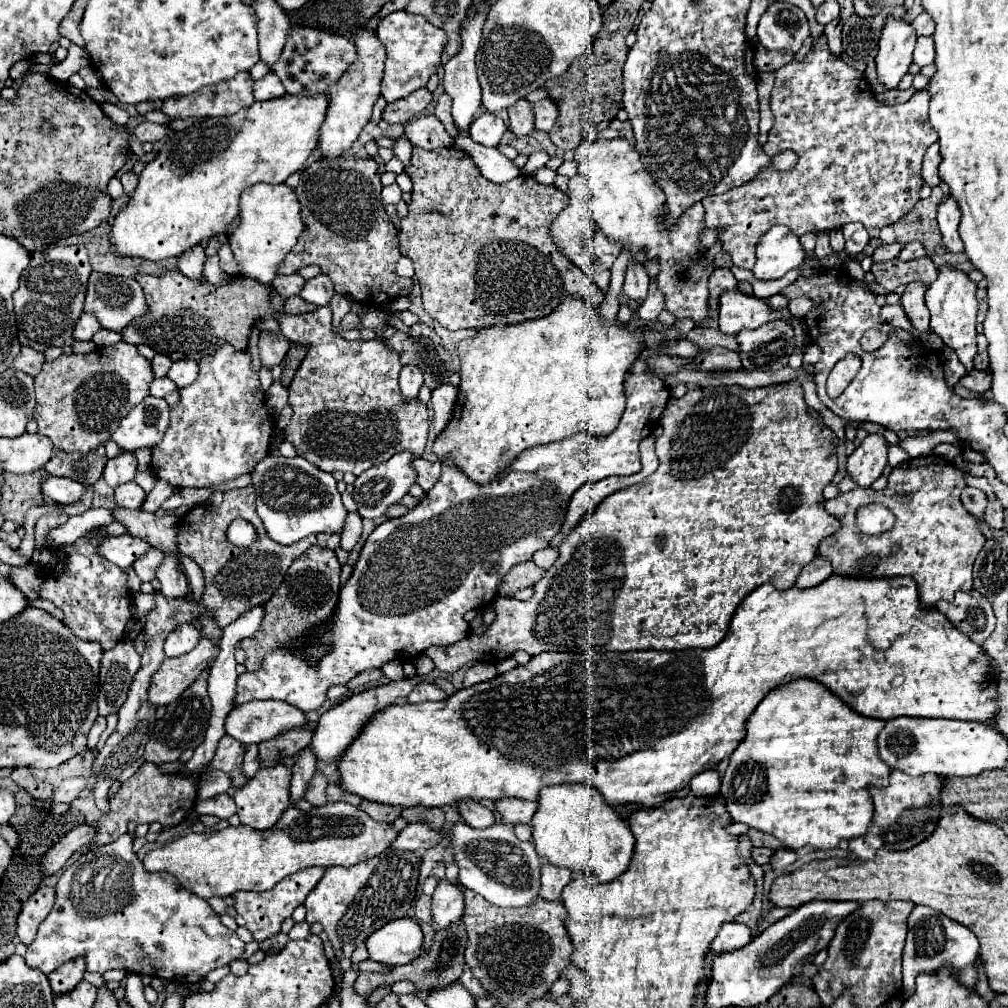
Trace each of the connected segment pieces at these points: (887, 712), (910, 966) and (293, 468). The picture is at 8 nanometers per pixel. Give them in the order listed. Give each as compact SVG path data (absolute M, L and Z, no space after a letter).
M830 575L816 587L796 589L790 587L786 591L778 591L772 583L764 583L756 587L736 609L730 629L726 637L710 649L684 649L684 651L608 651L608 653L560 653L560 651L544 651L534 655L526 665L518 665L516 669L498 675L490 681L478 683L468 689L460 689L450 695L442 703L406 703L406 705L388 705L370 717L358 737L346 747L346 751L338 759L340 771L340 787L348 793L354 793L362 799L400 805L400 807L444 807L452 805L460 799L494 799L500 797L522 797L526 801L538 799L538 793L544 785L560 785L560 783L594 783L604 799L616 807L626 803L636 803L642 807L658 807L664 801L676 797L676 793L700 771L708 767L716 767L724 757L728 757L738 743L746 735L746 719L758 707L758 703L778 685L790 683L794 679L814 679L826 685L832 693L844 699L854 711L860 715L868 715L874 719L896 719L896 717L946 717L946 719L964 719L964 721L992 721L998 715L996 703L996 687L998 681L992 677L994 667L992 659L984 653L982 645L976 645L966 633L956 629L944 613L936 607L924 607L918 597L916 581L908 575L904 577L878 577L878 579L858 579L848 575Z
M916 905L908 917L908 937L904 945L904 955L902 955L902 973L904 973L904 987L902 993L908 999L914 991L914 979L920 973L932 973L944 963L952 965L952 975L960 979L968 989L974 987L976 983L976 955L978 955L978 939L976 935L970 933L970 929L962 927L960 923L944 917L932 907L926 905Z
M268 455L252 471L252 487L256 489L256 511L264 523L268 537L280 545L292 545L312 533L342 533L346 523L346 507L336 489L332 473L320 471L304 457L272 457Z

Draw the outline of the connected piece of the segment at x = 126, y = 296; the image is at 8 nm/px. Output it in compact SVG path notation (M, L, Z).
M92 271L90 273L90 281L88 281L88 291L86 291L86 301L84 301L84 313L94 315L104 329L120 331L134 317L140 317L140 315L146 313L144 291L142 291L142 287L138 285L136 279L112 277L112 275L104 275L104 273Z

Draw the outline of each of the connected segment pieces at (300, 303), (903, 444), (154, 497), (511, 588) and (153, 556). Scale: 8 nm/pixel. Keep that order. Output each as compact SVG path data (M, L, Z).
M299 295L292 296L286 301L286 313L300 315L300 313L310 313L310 311L314 311L314 309L316 309L316 305L306 303Z
M948 430L930 431L926 436L907 437L899 441L899 446L908 453L910 458L916 458L931 454L934 447L941 443L959 446L956 433Z
M158 481L156 487L146 495L146 499L144 499L144 503L142 503L140 509L154 513L154 511L160 507L160 503L162 503L164 499L168 499L172 493L174 493L174 487L168 485L168 481Z
M534 561L514 565L510 569L510 573L502 579L502 583L498 587L498 595L514 595L516 591L520 591L524 587L532 587L544 577L544 573L546 571L540 569Z
M152 547L140 559L136 559L132 563L132 569L138 573L138 577L142 581L152 581L156 577L156 565L160 565L160 557L164 557L164 553L160 549Z

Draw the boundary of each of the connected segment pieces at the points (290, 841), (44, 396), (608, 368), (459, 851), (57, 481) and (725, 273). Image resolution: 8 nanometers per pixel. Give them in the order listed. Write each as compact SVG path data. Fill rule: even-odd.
M326 803L308 813L288 807L278 823L264 831L238 825L214 833L182 835L176 841L150 851L144 857L144 867L150 873L172 873L198 897L228 897L236 891L268 891L286 875L306 867L356 865L368 857L384 853L396 837L398 831L392 825L374 821L350 803Z
M124 341L96 349L86 355L62 353L58 359L46 361L42 371L34 377L34 385L36 385L34 419L38 421L38 433L46 435L56 449L68 449L68 453L72 451L88 453L88 449L94 449L110 439L110 435L120 425L120 419L128 415L128 411L148 395L148 385L152 379L154 373L150 361L140 357L136 345Z
M568 297L560 307L556 307L548 317L540 317L536 321L522 321L518 325L490 325L490 327L482 327L478 329L476 337L464 339L458 343L458 357L460 357L460 385L458 385L458 401L454 405L452 411L452 419L446 425L446 429L438 435L436 443L434 443L434 453L440 457L440 461L454 461L456 467L462 469L462 473L466 473L470 479L482 483L488 483L490 479L494 479L498 473L506 471L508 465L512 463L514 457L518 457L522 451L542 445L542 443L552 443L552 441L560 441L564 437L570 437L572 433L578 431L588 431L594 435L608 435L612 429L616 429L624 407L626 407L626 397L624 397L624 377L630 369L630 365L636 361L636 357L640 355L640 351L644 349L644 337L642 337L642 329L630 329L628 323L620 323L618 319L614 321L602 321L600 319L600 309L592 307L586 299L582 297Z
M458 821L452 829L452 841L454 847L454 859L458 863L458 879L466 889L472 889L474 893L482 895L486 901L498 907L528 907L534 903L534 899L540 895L540 867L546 863L542 857L538 857L536 847L532 841L520 841L514 835L514 827L506 823L496 823L488 829L474 829L466 823Z
M46 477L40 483L40 491L44 495L48 495L54 503L60 505L70 505L70 503L78 503L82 493L84 493L84 485L76 483L76 481L68 481L68 479L60 479L60 477Z
M714 269L710 279L708 279L708 289L710 289L710 299L708 299L708 307L710 309L718 309L718 297L724 291L732 291L736 289L738 281L734 279L730 269Z

